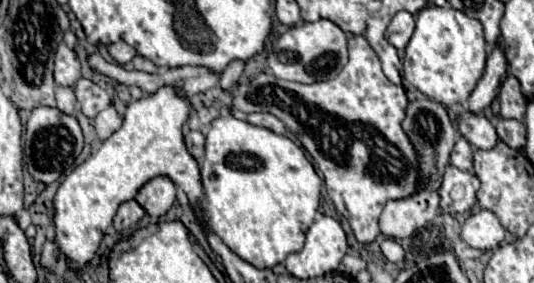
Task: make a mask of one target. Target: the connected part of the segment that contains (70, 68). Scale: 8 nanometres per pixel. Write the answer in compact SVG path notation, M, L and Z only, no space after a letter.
M65 43L57 47L55 53L55 81L63 87L71 87L81 77L81 63L73 49L69 49Z

